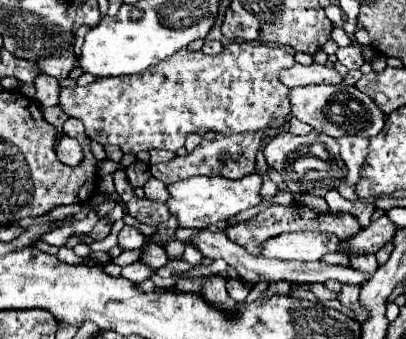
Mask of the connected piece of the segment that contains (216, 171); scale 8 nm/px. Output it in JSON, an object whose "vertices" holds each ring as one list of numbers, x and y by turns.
{"vertices":[[208,130,202,136,202,144,196,146,192,152,188,152,186,156,176,156,174,158,174,170,164,174,164,166,168,164,154,164,150,166,150,174,158,180,162,180,164,184,176,184,180,180,186,180,190,176,222,176,222,178,230,178,230,180,238,180,244,178,246,174,254,172,256,166,256,152,262,140,262,134,266,130,258,130,258,132,248,132,248,134,234,134,234,136,226,136,222,132,214,132]]}

